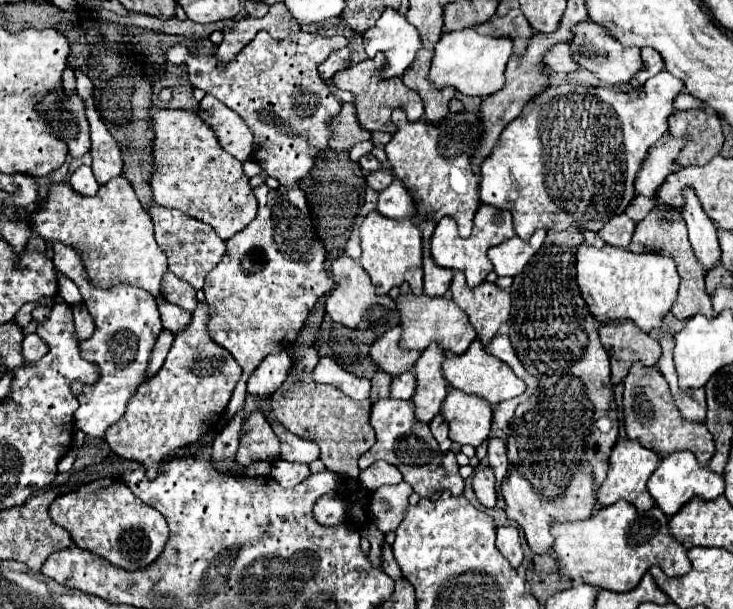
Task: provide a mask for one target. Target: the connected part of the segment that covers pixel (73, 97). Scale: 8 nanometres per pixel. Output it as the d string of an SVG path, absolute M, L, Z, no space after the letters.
M64 88L62 92L48 92L36 108L42 116L46 116L50 132L66 142L72 158L80 158L88 152L88 120L84 116L84 102L78 92L68 94Z

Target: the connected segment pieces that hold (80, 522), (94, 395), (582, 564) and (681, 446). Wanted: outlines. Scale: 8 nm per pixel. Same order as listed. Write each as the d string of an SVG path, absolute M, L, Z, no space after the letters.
M112 478L94 480L56 498L50 504L50 518L72 534L76 546L126 570L138 570L154 562L168 540L168 524L164 516L134 496L126 482Z
M54 244L52 252L54 252L52 262L56 270L78 286L84 298L84 306L88 308L96 324L92 338L80 344L80 352L82 356L86 356L86 360L100 366L100 380L94 386L84 386L84 392L78 396L80 408L74 412L74 422L76 428L82 430L84 434L92 438L104 438L106 428L114 426L124 416L130 398L140 388L140 384L148 380L146 372L150 352L162 330L160 314L154 296L142 288L134 286L114 286L108 290L94 288L88 282L88 276L82 268L82 260L78 258L72 246Z
M616 502L614 506L600 508L584 522L554 524L552 536L560 574L570 580L582 578L586 584L594 584L598 588L614 592L632 590L654 564L658 564L668 576L682 576L690 572L686 548L670 536L668 516L658 506L638 512L632 504Z
M634 364L634 368L630 368L624 380L624 420L628 438L638 440L650 450L656 450L660 456L672 454L676 450L690 450L702 464L714 456L714 438L710 436L706 424L682 420L674 398L670 396L666 378L658 368L642 368L642 364Z

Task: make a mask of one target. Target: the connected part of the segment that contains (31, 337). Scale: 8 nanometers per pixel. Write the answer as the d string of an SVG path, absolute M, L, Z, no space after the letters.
M26 334L24 342L22 342L22 354L26 360L36 362L42 356L46 356L46 352L48 352L48 344L38 334Z

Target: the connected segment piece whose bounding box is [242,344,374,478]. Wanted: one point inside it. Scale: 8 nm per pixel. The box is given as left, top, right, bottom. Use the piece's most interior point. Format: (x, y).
(341, 427)

